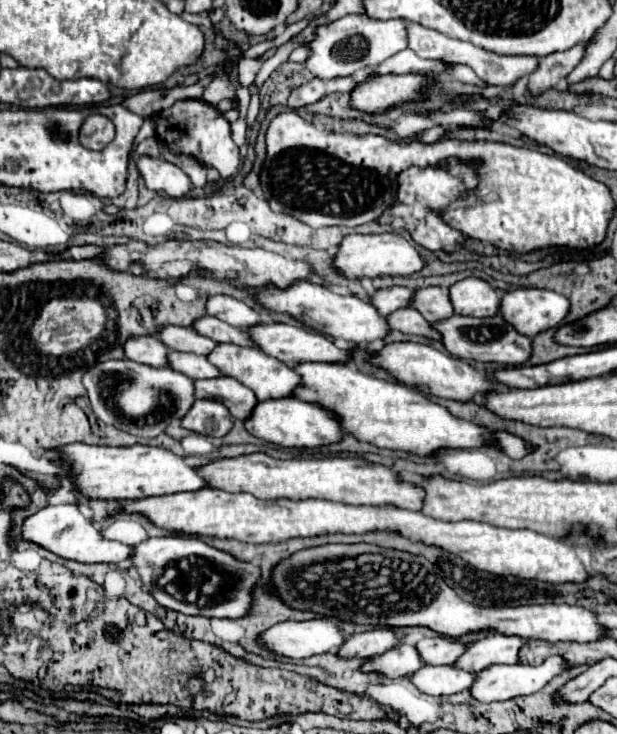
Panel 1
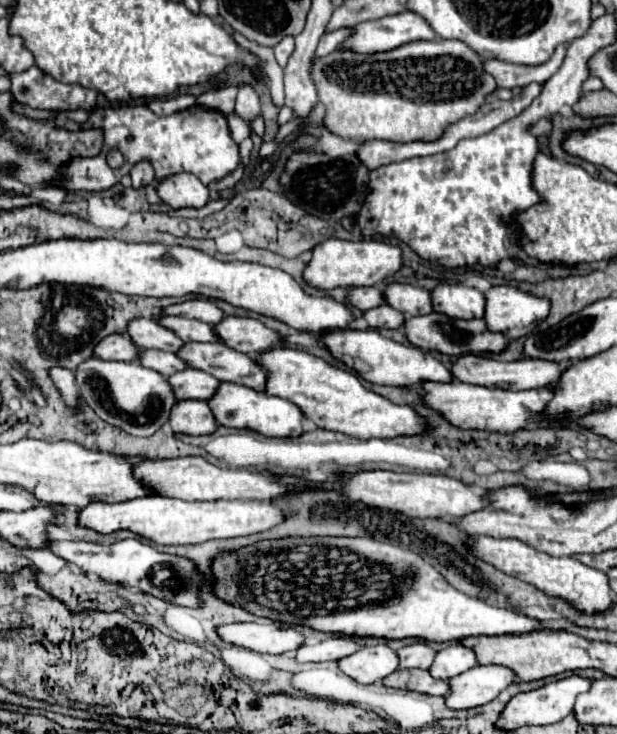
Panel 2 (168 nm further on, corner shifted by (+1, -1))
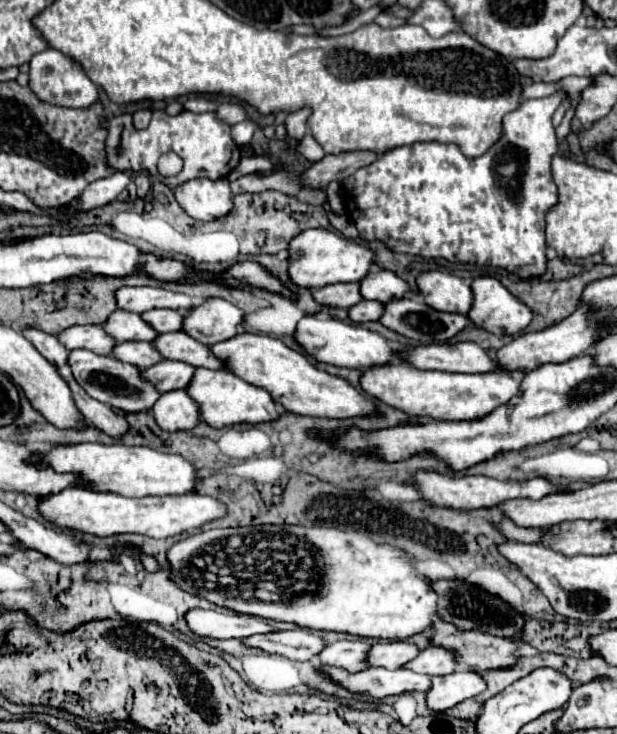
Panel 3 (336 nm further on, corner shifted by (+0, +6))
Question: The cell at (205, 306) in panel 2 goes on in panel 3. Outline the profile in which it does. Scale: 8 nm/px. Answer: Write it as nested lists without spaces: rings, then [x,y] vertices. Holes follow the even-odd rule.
[[[152,286],[120,288],[116,296],[118,296],[118,308],[136,314],[148,312],[152,308],[172,308],[180,312],[190,312],[194,308],[192,298],[188,298],[186,294],[170,292],[164,288],[152,288]]]

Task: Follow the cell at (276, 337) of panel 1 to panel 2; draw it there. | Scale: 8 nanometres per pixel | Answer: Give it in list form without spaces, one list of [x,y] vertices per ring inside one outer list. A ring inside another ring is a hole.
[[[223,317],[219,325],[213,325],[213,333],[221,343],[245,355],[257,355],[281,345],[281,333],[267,329],[259,319],[251,317]]]

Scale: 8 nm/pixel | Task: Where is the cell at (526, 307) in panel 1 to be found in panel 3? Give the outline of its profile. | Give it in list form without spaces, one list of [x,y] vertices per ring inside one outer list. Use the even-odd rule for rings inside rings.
[[[480,276],[472,282],[474,304],[468,312],[470,320],[492,334],[518,334],[532,322],[532,310],[524,306],[500,280]]]

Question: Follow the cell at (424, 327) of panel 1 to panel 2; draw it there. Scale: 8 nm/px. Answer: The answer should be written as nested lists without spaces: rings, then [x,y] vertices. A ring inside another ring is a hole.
[[[379,305],[379,307],[373,307],[369,311],[363,313],[365,321],[369,323],[371,329],[399,329],[403,325],[403,313],[391,309],[389,305]]]

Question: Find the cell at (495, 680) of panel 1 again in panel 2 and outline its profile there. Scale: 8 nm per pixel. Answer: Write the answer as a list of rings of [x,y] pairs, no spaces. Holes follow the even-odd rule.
[[[477,665],[459,677],[449,679],[449,695],[445,705],[449,709],[473,709],[493,701],[507,685],[515,681],[515,673],[499,665]]]

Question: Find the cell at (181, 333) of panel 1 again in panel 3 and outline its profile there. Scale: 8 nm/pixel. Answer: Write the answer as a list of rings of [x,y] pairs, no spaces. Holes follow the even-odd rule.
[[[116,310],[102,328],[110,336],[114,336],[118,342],[126,342],[126,340],[154,342],[160,336],[160,332],[156,332],[152,326],[148,326],[148,322],[144,322],[140,314],[132,314],[126,310]]]

